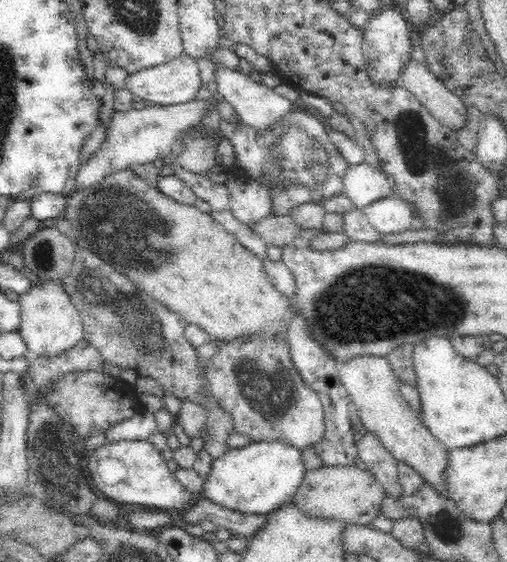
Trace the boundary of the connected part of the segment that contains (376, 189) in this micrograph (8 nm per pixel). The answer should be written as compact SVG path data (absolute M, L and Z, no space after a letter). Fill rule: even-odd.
M364 161L349 165L341 183L342 193L351 206L360 210L391 196L391 186L385 174Z

